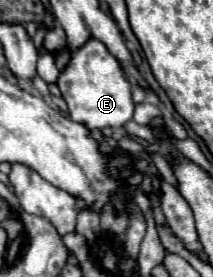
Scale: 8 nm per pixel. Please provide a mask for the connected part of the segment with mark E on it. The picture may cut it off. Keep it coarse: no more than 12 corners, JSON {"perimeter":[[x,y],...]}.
{"perimeter":[[98,39],[70,49],[58,89],[90,129],[132,119],[130,81]]}

